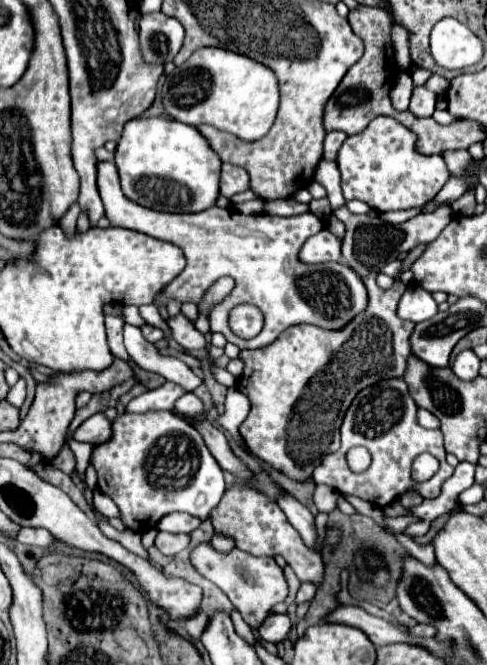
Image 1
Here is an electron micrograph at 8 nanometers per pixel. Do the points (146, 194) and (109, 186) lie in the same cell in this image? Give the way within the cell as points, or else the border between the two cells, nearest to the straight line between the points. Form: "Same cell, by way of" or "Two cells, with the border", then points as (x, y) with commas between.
Two cells, with the border (113, 161), (116, 163), (124, 196), (137, 205), (160, 212), (171, 213), (203, 212), (216, 205)

